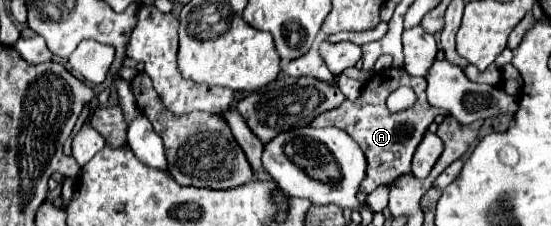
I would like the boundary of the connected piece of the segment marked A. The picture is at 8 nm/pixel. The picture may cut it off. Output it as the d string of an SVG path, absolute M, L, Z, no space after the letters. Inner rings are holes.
M391 67L385 71L375 71L363 85L361 95L355 101L343 101L337 109L331 109L323 115L319 115L311 127L337 127L343 129L349 137L353 137L359 147L363 149L365 157L367 157L367 175L363 180L360 191L371 193L379 185L391 185L397 177L407 175L411 171L411 159L413 153L417 149L417 145L421 143L423 135L427 133L429 125L433 123L433 119L437 115L449 115L447 111L435 109L429 105L427 97L425 97L425 87L427 81L423 77L411 77L407 75L407 71ZM401 85L411 85L413 91L417 93L417 101L413 107L399 111L399 113L391 113L385 105L385 99L391 95L391 91L395 91ZM365 97L373 97L373 103L367 103Z

